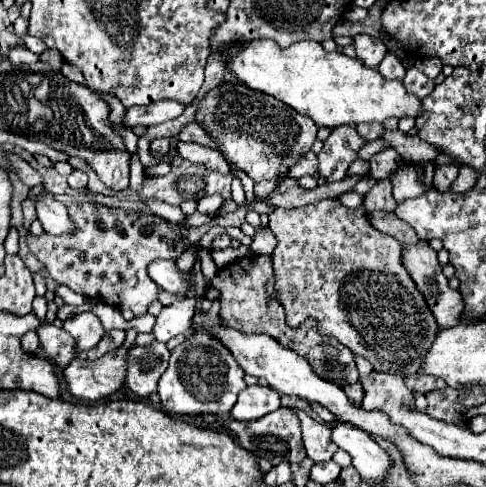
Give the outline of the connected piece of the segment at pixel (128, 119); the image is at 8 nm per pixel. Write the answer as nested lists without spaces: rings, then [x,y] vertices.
[[[157,101],[149,107],[131,107],[125,113],[125,123],[129,125],[157,125],[163,121],[171,121],[185,111],[185,105],[177,101]]]

